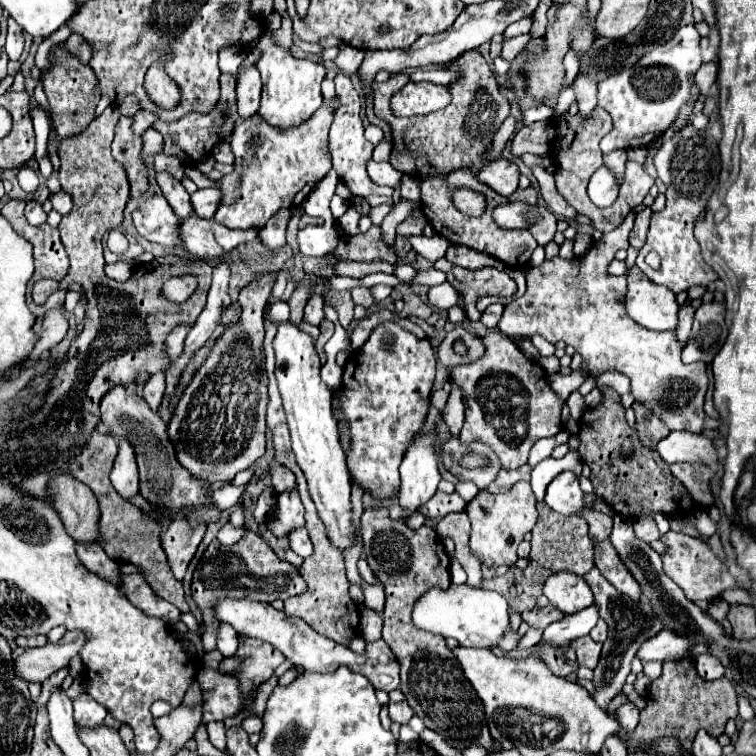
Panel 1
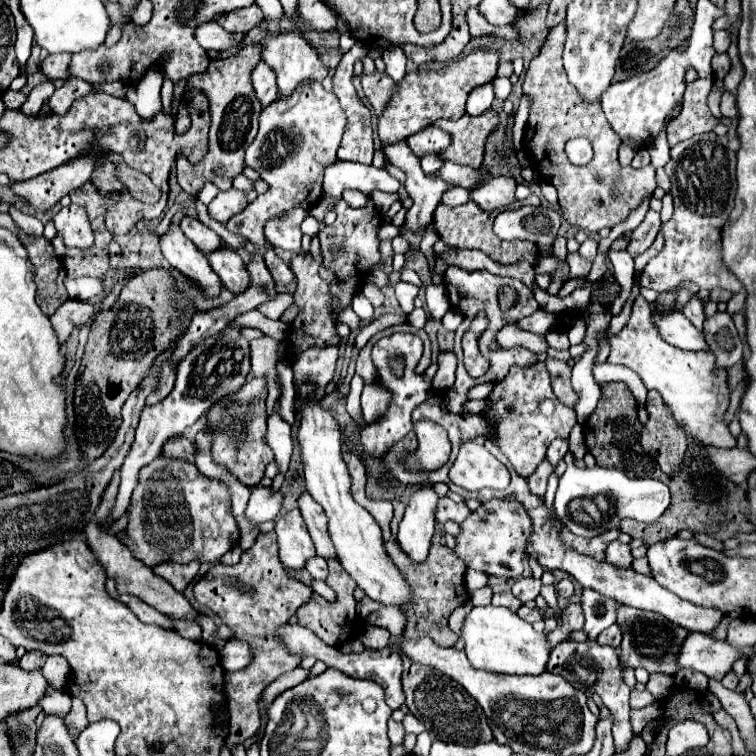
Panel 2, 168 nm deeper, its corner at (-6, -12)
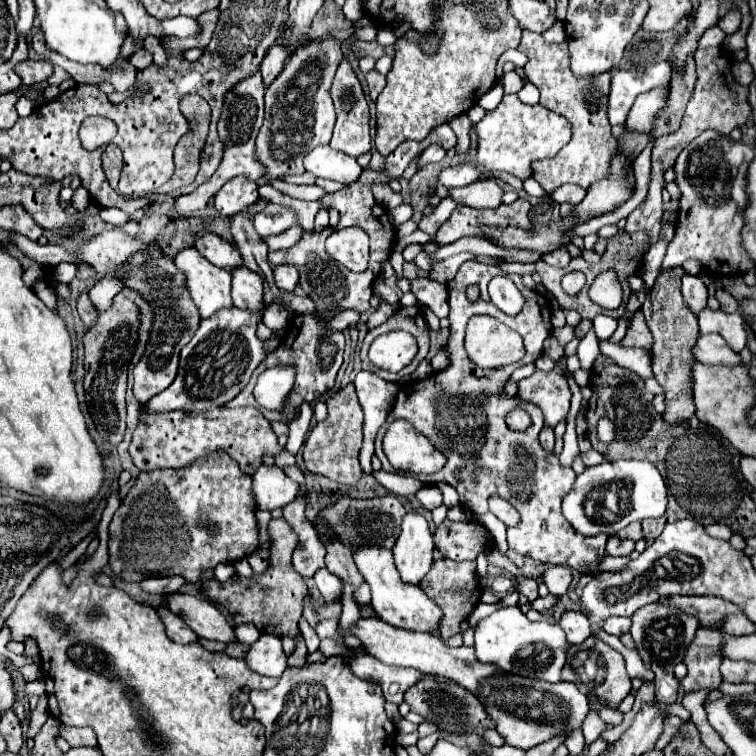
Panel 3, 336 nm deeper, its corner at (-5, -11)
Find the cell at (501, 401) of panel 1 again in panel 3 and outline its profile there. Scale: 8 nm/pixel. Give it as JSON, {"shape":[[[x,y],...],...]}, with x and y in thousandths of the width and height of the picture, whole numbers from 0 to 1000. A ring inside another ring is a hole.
{"shape":[[[709,488],[701,499],[685,507],[688,530],[706,533],[720,546],[720,565],[735,565],[741,557],[749,554],[754,541],[757,517],[751,504],[738,491],[714,491]]]}

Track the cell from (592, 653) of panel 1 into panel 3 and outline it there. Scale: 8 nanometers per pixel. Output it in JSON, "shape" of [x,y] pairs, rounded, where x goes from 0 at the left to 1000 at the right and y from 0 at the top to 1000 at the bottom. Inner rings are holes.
{"shape":[[[786,848],[780,856],[772,856],[772,853],[759,853],[751,858],[749,864],[749,877],[743,882],[743,890],[741,896],[746,901],[757,901],[762,903],[762,909],[775,917],[775,919],[791,919],[794,925],[802,927],[802,933],[807,938],[817,938],[820,927],[833,917],[836,906],[833,906],[833,896],[825,885],[825,869],[812,861],[810,856],[804,856],[802,851],[796,848]]]}

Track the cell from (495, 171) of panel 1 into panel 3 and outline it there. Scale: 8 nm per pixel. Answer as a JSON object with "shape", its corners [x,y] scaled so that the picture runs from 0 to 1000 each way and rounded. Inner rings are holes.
{"shape":[[[635,237],[616,247],[595,250],[595,258],[603,269],[619,271],[624,276],[656,276],[664,271],[667,250],[659,245],[656,237]]]}

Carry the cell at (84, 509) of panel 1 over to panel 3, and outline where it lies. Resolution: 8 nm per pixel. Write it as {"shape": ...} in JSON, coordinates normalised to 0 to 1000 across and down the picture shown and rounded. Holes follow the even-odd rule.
{"shape":[[[241,784],[220,787],[217,795],[220,803],[230,813],[235,813],[243,824],[249,824],[249,829],[262,843],[272,843],[294,851],[310,848],[310,829],[302,824],[302,819],[283,798],[254,787],[241,787]]]}

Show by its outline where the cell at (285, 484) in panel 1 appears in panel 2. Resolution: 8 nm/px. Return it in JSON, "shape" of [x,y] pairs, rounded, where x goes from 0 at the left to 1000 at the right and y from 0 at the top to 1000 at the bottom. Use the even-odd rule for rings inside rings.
{"shape":[[[403,651],[396,659],[396,675],[401,680],[401,688],[406,690],[406,698],[409,698],[414,717],[417,717],[419,733],[430,741],[446,741],[443,722],[438,720],[438,709],[433,704],[433,683],[430,683],[427,672]]]}

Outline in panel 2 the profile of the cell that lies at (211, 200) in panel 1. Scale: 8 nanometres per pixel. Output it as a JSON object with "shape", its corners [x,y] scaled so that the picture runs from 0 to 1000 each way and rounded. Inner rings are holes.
{"shape":[[[306,246],[300,254],[290,254],[282,262],[282,267],[276,270],[276,283],[279,283],[279,288],[300,296],[300,291],[306,286],[316,283],[327,270],[329,270],[327,257],[321,251],[313,251]]]}

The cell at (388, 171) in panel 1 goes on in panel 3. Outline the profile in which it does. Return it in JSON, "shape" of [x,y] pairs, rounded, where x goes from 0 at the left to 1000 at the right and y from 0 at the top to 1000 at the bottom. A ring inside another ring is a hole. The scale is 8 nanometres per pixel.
{"shape":[[[423,192],[423,194],[413,197],[402,210],[402,221],[405,221],[405,226],[410,226],[418,234],[442,237],[455,245],[471,242],[479,229],[479,221],[474,218],[474,213],[468,208],[442,200],[434,192]]]}

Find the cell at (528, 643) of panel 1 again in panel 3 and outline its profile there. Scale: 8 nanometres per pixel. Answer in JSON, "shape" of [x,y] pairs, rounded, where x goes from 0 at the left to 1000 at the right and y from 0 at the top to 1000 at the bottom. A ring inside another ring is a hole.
{"shape":[[[746,808],[741,819],[741,829],[749,837],[749,845],[754,853],[770,851],[775,843],[783,840],[780,824],[770,808]]]}

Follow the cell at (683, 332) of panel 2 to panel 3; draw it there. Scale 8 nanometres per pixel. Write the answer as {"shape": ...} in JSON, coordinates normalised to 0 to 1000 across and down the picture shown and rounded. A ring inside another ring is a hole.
{"shape":[[[923,443],[923,454],[918,456],[918,472],[934,483],[979,483],[979,470],[966,464],[960,451],[952,443]]]}

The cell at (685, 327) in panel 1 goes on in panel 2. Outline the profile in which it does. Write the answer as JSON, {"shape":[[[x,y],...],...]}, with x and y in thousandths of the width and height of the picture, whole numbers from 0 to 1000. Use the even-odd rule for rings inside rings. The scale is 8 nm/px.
{"shape":[[[917,389],[917,392],[911,394],[911,399],[903,405],[901,413],[914,423],[914,429],[917,429],[922,437],[930,437],[933,413],[930,413],[930,397],[927,397],[922,389]]]}

